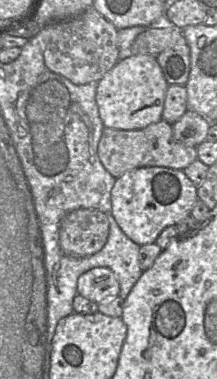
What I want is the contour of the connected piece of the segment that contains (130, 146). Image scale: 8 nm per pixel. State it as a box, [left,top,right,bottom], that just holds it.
[98,120,197,177]

